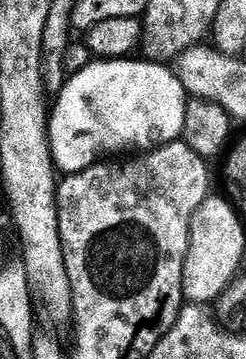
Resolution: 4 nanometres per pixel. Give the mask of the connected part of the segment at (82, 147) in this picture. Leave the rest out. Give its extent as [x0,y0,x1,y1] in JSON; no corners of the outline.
[47,58,189,174]

